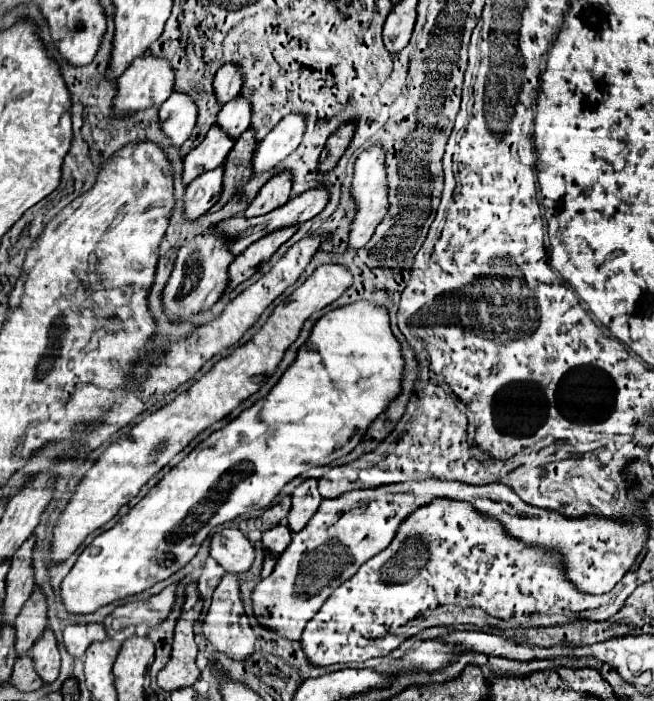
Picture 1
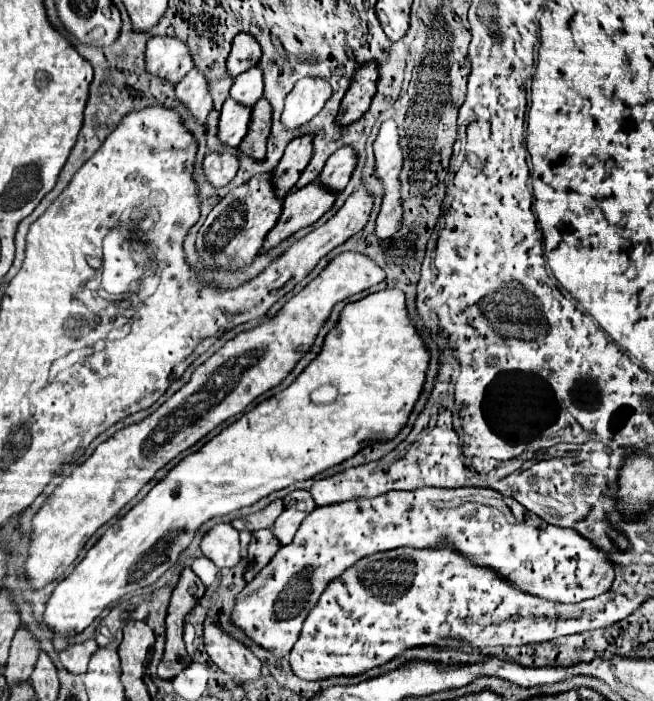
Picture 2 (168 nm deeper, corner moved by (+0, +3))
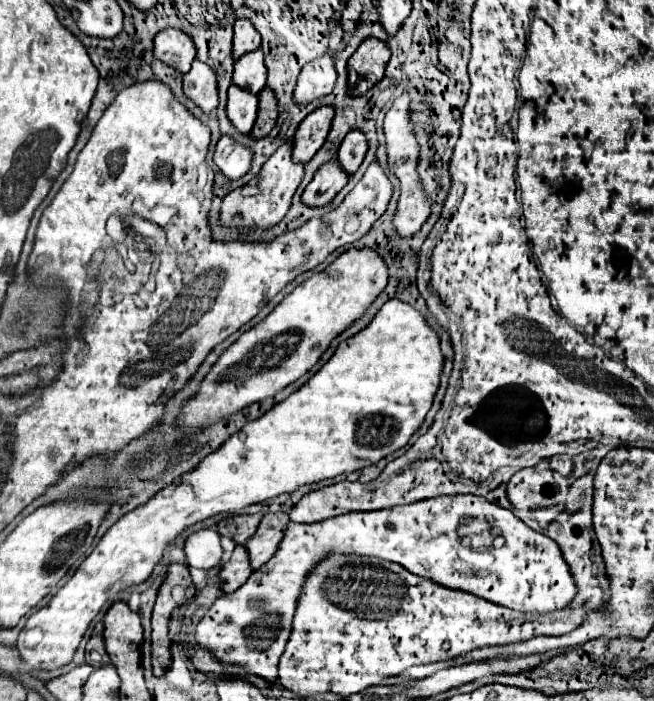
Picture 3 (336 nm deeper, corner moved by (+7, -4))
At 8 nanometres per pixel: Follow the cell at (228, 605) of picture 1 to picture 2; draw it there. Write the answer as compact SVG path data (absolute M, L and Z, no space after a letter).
M207 618L203 624L203 638L211 660L225 670L237 684L257 680L261 674L261 660L251 652L249 646L229 636L215 620Z

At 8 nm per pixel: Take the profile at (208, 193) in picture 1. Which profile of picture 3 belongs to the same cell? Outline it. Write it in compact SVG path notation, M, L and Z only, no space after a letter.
M224 135L218 141L214 161L228 179L240 179L252 167L252 149Z

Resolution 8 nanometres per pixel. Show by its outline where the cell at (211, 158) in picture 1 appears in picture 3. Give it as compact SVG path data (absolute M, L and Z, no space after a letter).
M232 83L228 89L226 111L228 111L228 119L240 133L250 133L258 113L258 95L248 89L240 89L238 85Z

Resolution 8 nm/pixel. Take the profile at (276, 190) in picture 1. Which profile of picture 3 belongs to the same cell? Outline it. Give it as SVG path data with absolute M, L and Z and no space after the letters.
M318 107L316 111L306 115L306 119L300 123L296 135L292 137L292 141L294 141L292 157L296 161L308 163L314 157L314 153L326 141L326 135L332 125L332 117L334 117L332 107Z

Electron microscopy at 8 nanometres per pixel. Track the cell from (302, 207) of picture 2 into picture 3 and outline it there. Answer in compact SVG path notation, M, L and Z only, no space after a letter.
M336 159L324 163L314 179L308 183L302 201L310 207L322 207L328 201L334 199L334 195L348 183L348 173L344 173L344 169L340 169L340 163Z

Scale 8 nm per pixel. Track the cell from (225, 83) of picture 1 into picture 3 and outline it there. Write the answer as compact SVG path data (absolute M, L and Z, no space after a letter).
M236 19L234 23L234 59L260 47L260 33L250 19Z

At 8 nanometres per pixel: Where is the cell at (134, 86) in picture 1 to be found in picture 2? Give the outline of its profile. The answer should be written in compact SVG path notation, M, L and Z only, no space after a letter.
M153 36L145 48L145 72L161 82L179 84L193 68L189 50L177 38Z

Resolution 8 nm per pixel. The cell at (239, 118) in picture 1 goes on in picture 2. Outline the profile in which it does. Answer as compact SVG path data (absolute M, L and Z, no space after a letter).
M253 66L235 78L231 86L231 98L235 98L235 102L243 102L243 106L255 106L255 102L259 102L261 96L263 96L263 76L259 66Z

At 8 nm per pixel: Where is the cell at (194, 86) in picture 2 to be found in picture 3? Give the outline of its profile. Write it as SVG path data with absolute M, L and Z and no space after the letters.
M194 61L192 69L184 75L184 93L204 111L212 113L218 105L218 85L212 67L202 61Z

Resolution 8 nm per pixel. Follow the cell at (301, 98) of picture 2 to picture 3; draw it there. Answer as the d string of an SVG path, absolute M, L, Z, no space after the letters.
M330 53L306 63L298 77L298 85L294 91L296 103L310 103L318 97L324 97L334 89L336 83L336 69L334 59Z

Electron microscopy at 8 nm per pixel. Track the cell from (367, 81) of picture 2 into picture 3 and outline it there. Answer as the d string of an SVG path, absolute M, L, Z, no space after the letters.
M368 37L348 59L348 85L354 95L366 93L382 77L386 63L390 59L390 49L382 39Z

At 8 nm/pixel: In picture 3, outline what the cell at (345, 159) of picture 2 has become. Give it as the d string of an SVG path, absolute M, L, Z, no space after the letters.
M352 129L352 133L348 133L348 137L344 137L344 141L338 149L338 161L348 171L348 175L352 175L360 167L366 151L368 151L366 135L360 133L360 129Z

